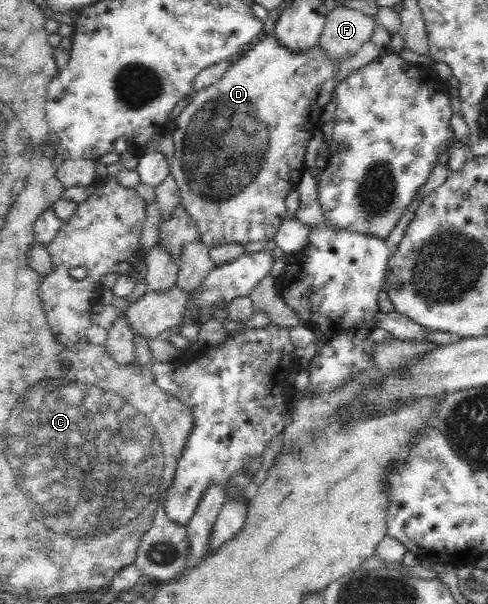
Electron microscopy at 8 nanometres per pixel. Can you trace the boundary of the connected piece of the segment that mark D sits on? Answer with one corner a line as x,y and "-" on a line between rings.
274,35
262,36
257,42
246,49
225,74
211,86
201,91
196,91
190,98
189,104
182,110
176,120
176,132
172,134
174,140
174,156
170,160
170,172
175,177
176,183
181,191
181,202
183,208
189,213
198,228
200,242
207,245
211,250
217,246
231,245
233,243
246,245
249,242
266,242
269,238
274,238
281,228
281,224
287,219
287,196
291,190
297,190
302,174
307,168
305,166
305,154
307,154
307,144
314,138
314,132
319,128
320,117
326,106
332,100
333,90
335,90
335,72
338,66
335,61
325,57
321,47
309,49
305,54
289,52
289,49
277,44

